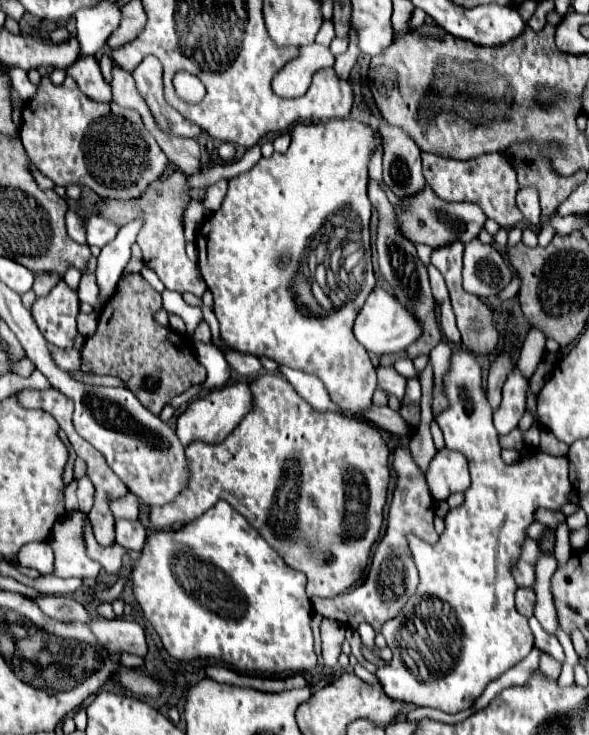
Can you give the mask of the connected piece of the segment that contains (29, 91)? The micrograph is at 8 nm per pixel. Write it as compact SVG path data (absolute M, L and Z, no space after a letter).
M12 68L10 70L10 77L13 87L17 89L24 102L29 101L35 95L38 86L31 83L27 71Z

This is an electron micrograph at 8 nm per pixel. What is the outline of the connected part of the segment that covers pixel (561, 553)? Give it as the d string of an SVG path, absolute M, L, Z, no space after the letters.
M561 523L556 528L556 540L555 540L555 549L554 555L557 559L558 565L564 565L571 557L572 547L569 541L569 530L567 523Z

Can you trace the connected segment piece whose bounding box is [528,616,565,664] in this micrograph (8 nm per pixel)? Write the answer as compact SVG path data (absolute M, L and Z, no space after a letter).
M534 616L528 620L528 623L534 635L534 645L541 651L549 653L563 664L565 654L556 636L546 633Z

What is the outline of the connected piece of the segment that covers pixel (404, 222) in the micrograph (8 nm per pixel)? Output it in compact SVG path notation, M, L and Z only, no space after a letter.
M429 187L421 191L419 195L413 195L411 199L403 199L407 205L407 211L395 209L399 217L399 227L411 239L413 243L427 243L431 247L441 247L443 243L453 243L461 241L467 243L467 239L477 237L479 229L485 225L487 217L479 205L473 203L445 203Z

